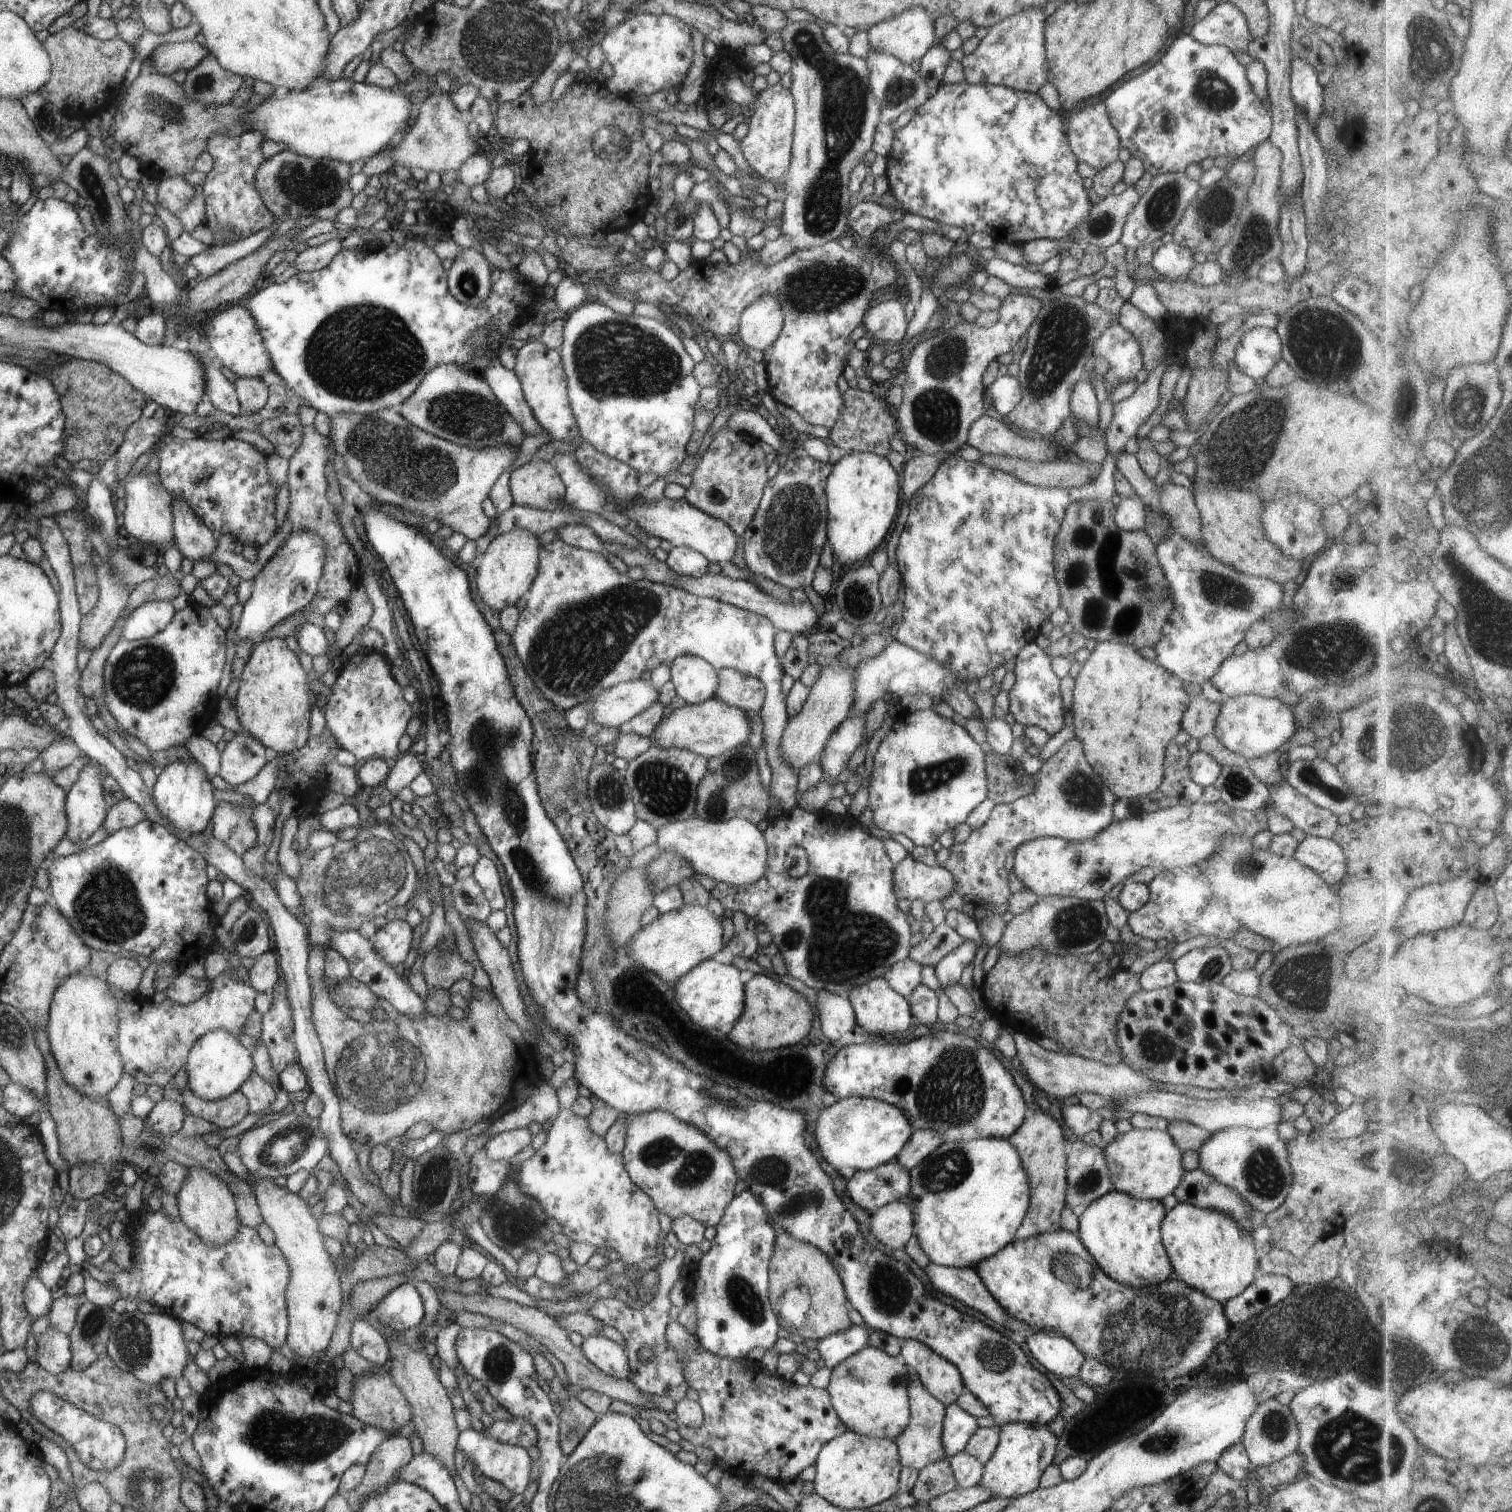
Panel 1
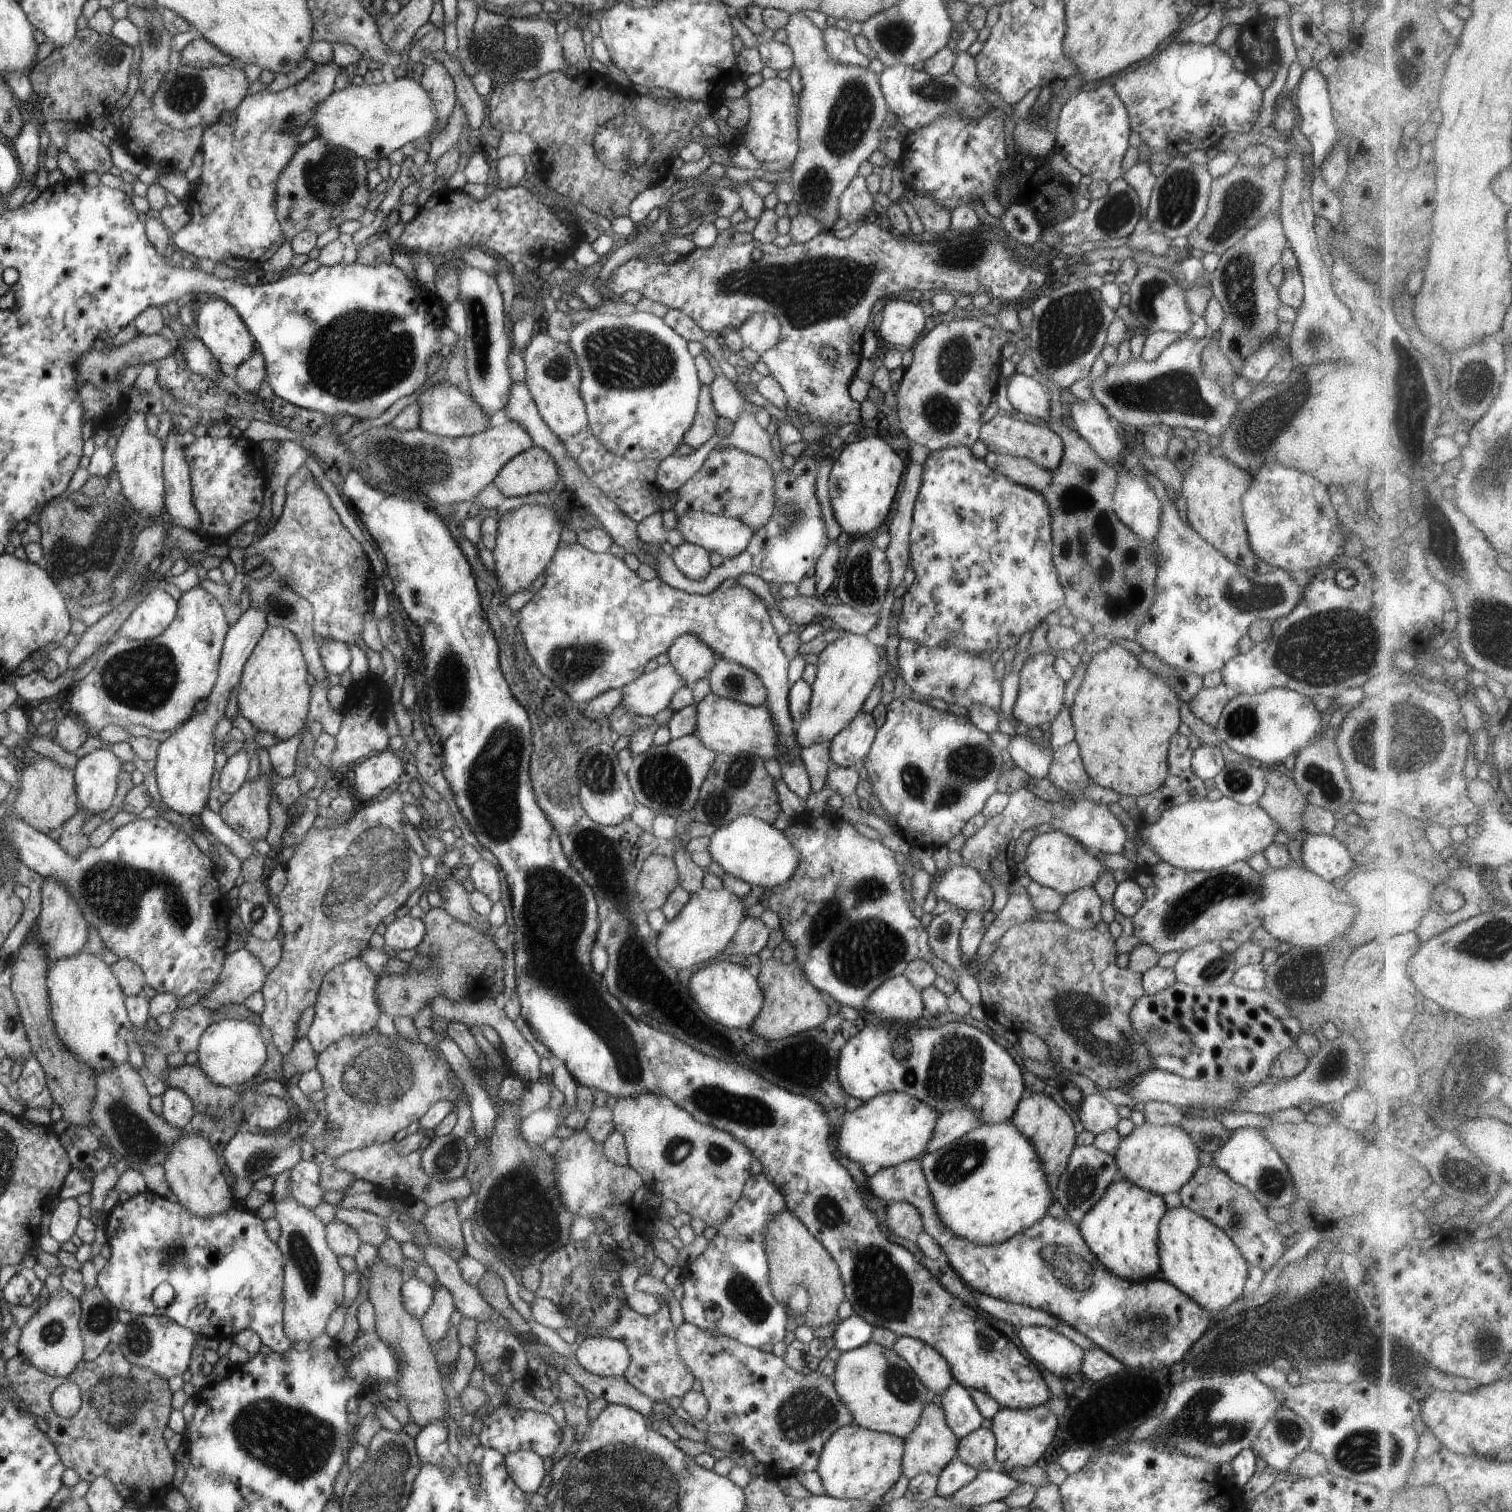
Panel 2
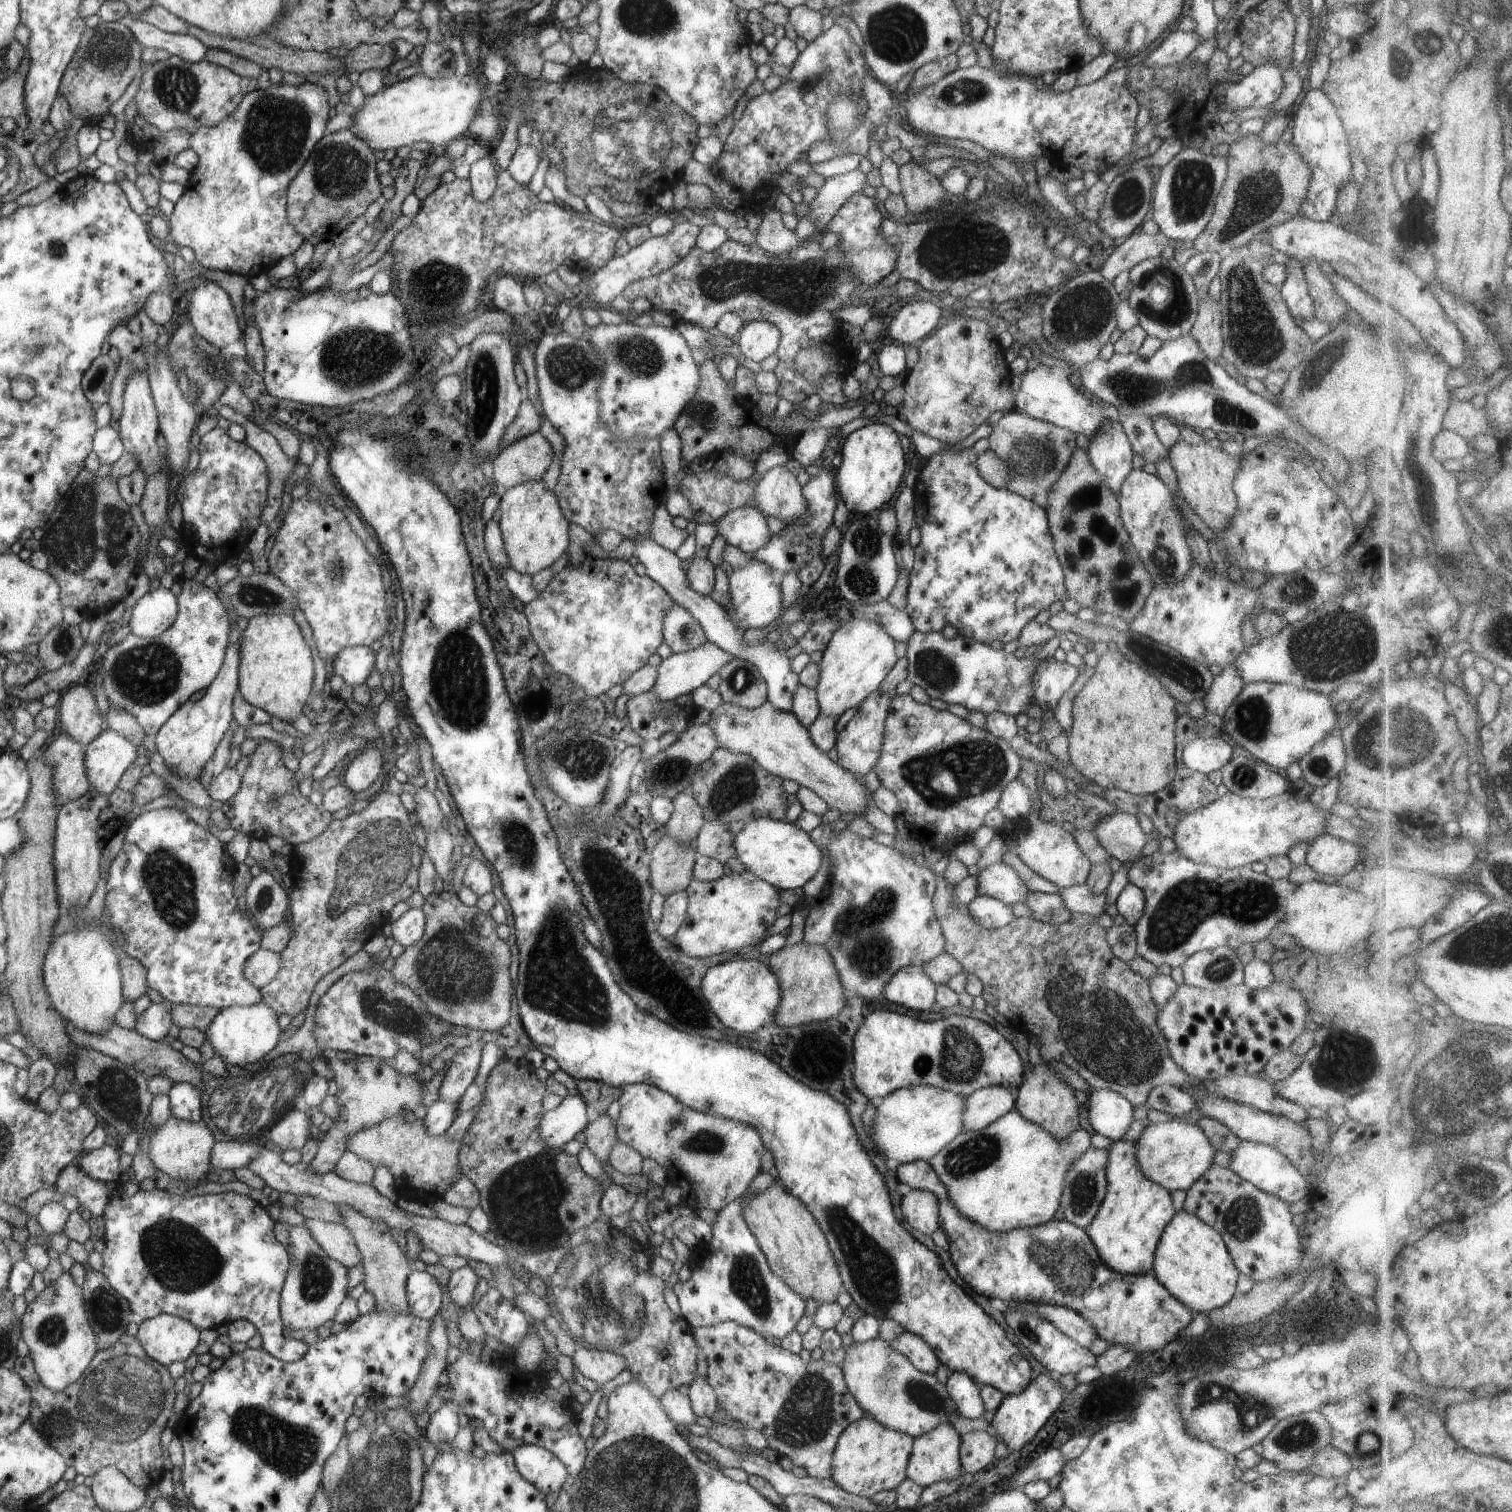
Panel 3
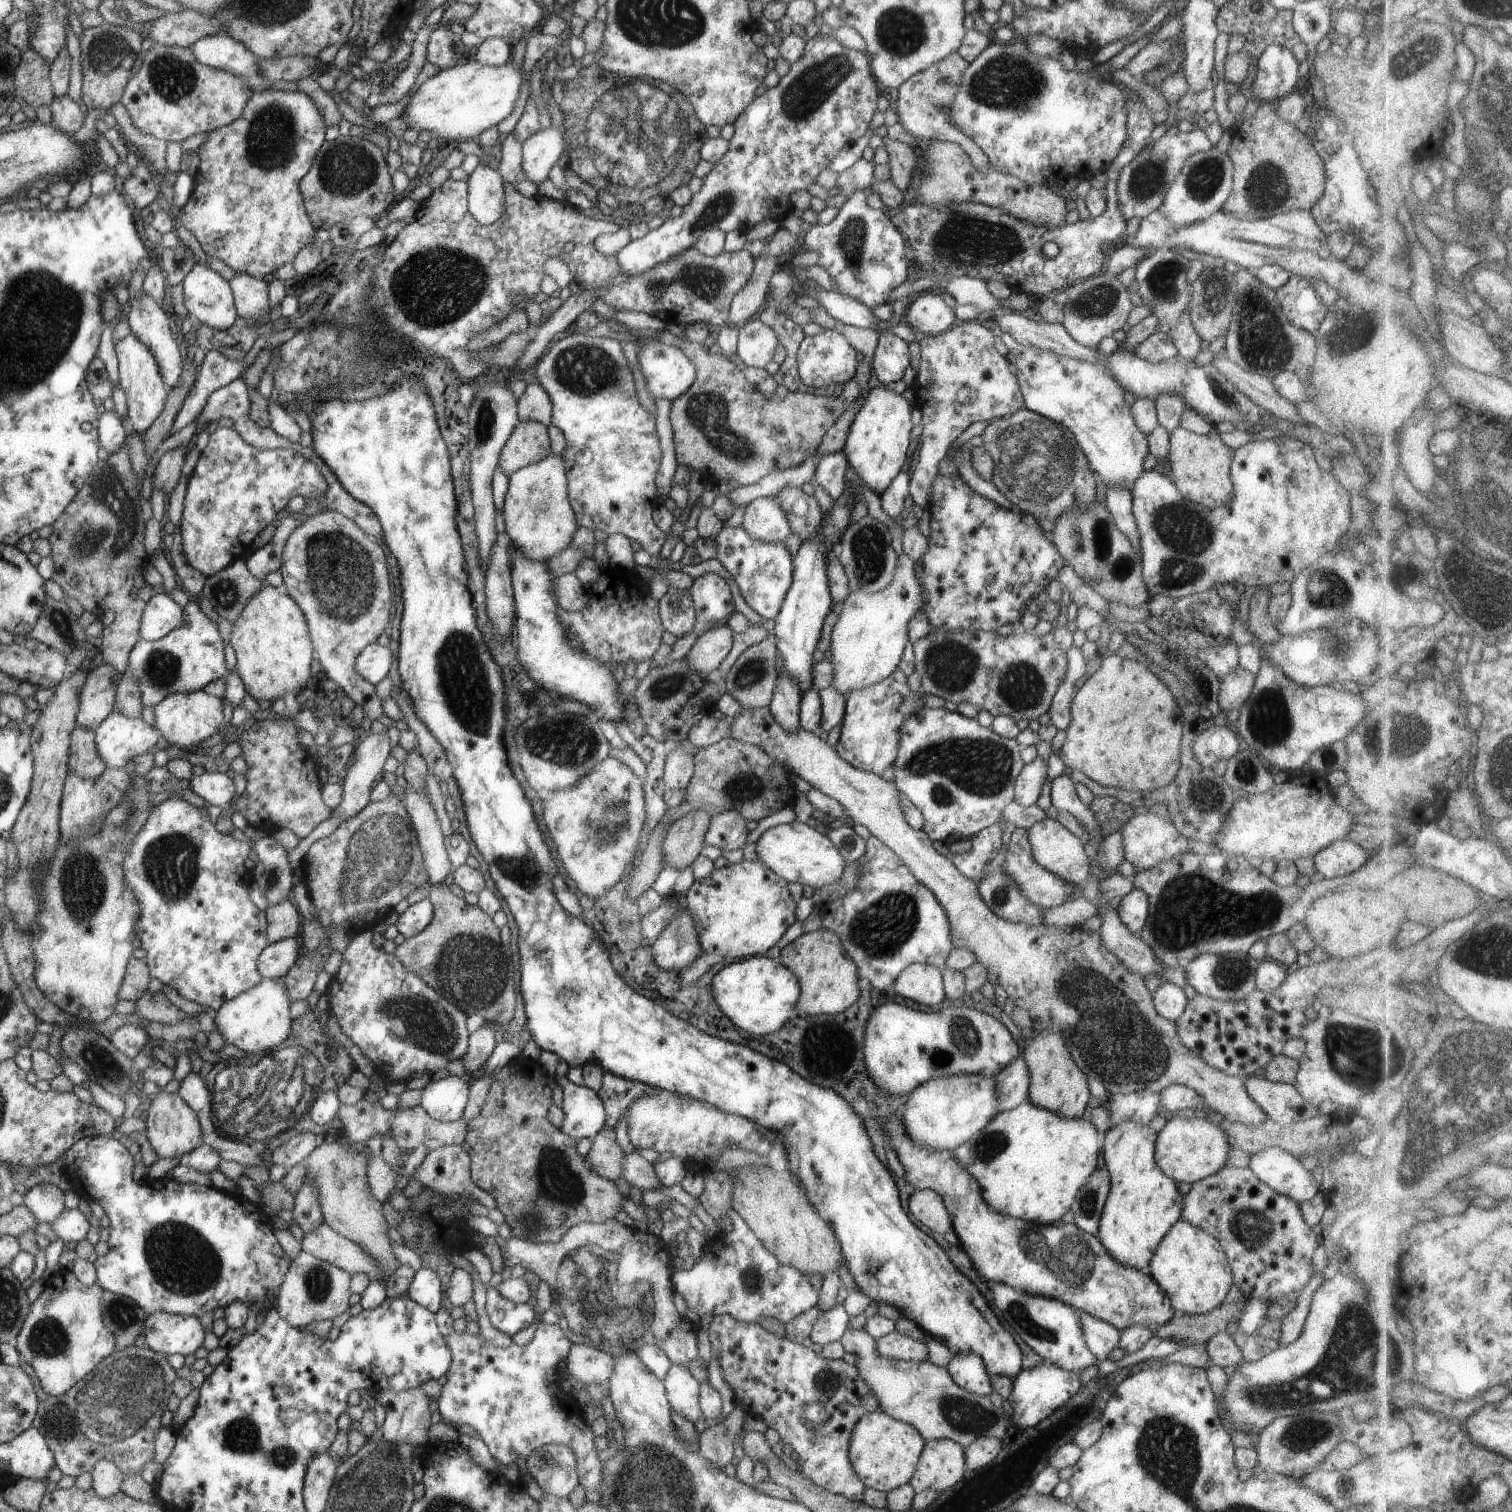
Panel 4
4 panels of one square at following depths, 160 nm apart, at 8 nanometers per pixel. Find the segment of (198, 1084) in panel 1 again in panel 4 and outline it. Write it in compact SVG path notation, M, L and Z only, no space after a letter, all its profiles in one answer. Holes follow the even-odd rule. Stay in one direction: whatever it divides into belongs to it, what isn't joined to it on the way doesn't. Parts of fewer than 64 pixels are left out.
M263 978L253 989L222 1005L213 1020L226 1044L234 1044L236 1048L257 1057L257 1052L272 1050L290 1036L290 1001L288 988L280 979Z

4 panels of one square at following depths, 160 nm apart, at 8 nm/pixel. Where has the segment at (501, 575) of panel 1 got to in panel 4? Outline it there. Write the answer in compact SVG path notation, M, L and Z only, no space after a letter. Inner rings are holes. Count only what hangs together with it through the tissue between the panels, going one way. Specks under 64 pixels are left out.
M548 455L540 462L525 466L509 476L509 485L503 502L505 532L512 539L513 546L527 559L544 563L570 547L574 532L579 528L576 515L569 501L568 470L561 455Z

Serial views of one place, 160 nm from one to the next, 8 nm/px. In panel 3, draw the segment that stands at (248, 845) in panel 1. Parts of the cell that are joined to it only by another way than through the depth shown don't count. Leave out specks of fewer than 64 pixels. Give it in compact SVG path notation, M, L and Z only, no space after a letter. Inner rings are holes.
M259 739L258 741L259 743L254 753L247 756L248 768L242 774L240 790L233 798L224 803L221 809L226 818L230 820L230 827L248 835L250 838L253 837L264 841L270 836L278 836L287 844L294 846L309 842L320 836L320 834L325 833L334 820L334 814L323 811L321 806L312 804L309 798L306 798L300 792L297 776L294 770L289 770L285 766L282 748L276 742L266 739Z

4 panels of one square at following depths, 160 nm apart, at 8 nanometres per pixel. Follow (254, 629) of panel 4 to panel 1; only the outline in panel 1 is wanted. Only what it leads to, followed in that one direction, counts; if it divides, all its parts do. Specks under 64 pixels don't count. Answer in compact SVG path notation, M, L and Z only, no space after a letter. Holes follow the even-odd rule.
M260 640L244 666L236 712L242 728L277 754L304 749L310 739L310 686L298 658L282 640Z

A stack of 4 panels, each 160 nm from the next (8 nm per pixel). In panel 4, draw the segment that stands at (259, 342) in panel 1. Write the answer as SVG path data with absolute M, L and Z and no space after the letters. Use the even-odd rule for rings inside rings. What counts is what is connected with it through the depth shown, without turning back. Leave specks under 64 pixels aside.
M196 263L194 268L183 278L182 288L184 304L193 321L219 331L225 331L239 319L236 309L236 296L233 294L232 285L211 270L208 265Z

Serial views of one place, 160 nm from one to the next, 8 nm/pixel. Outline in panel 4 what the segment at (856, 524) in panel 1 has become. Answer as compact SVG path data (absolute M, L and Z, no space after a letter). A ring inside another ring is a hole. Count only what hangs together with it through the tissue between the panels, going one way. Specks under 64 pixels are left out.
M874 382L865 391L860 410L845 438L842 452L849 466L854 468L860 480L879 498L905 464L906 451L911 442L910 432L915 425L910 421L912 409L913 407L901 395L886 390L885 386Z

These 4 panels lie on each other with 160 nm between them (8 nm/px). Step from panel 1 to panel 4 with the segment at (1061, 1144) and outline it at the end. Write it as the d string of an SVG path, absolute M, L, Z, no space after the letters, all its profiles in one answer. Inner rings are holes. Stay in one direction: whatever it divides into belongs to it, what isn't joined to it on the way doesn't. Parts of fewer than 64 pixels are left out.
M1054 1030L1034 1031L1033 1038L1024 1050L1023 1059L1029 1070L1028 1100L1064 1118L1082 1119L1091 1095L1087 1076L1071 1057L1062 1035Z

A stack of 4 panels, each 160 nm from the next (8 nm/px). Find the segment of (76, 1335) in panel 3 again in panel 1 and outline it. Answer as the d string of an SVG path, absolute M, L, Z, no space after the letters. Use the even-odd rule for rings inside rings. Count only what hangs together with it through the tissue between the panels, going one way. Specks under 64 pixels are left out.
M48 1327L46 1334L37 1340L37 1363L51 1375L57 1375L70 1368L70 1338L57 1328Z

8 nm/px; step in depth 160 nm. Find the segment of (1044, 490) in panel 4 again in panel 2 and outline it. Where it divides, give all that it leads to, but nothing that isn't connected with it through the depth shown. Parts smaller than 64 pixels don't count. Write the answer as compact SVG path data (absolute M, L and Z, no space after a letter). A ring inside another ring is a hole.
M998 412L990 420L980 425L979 439L986 445L989 452L1029 458L1046 470L1058 468L1063 455L1063 442L1060 436L1043 422L1029 418L1012 416L1006 412Z

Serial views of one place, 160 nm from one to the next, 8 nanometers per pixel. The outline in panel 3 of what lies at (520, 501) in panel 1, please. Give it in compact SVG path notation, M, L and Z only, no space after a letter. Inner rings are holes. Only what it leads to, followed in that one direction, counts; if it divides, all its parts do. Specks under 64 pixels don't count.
M540 432L509 444L492 461L494 483L505 491L513 486L542 481L552 464L552 448Z

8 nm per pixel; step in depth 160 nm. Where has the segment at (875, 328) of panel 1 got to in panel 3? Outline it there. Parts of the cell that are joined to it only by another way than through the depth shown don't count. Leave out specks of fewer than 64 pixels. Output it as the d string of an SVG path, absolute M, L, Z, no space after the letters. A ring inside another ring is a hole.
M935 300L907 303L888 319L886 332L900 344L915 346L937 328L942 317L941 310L939 302Z

